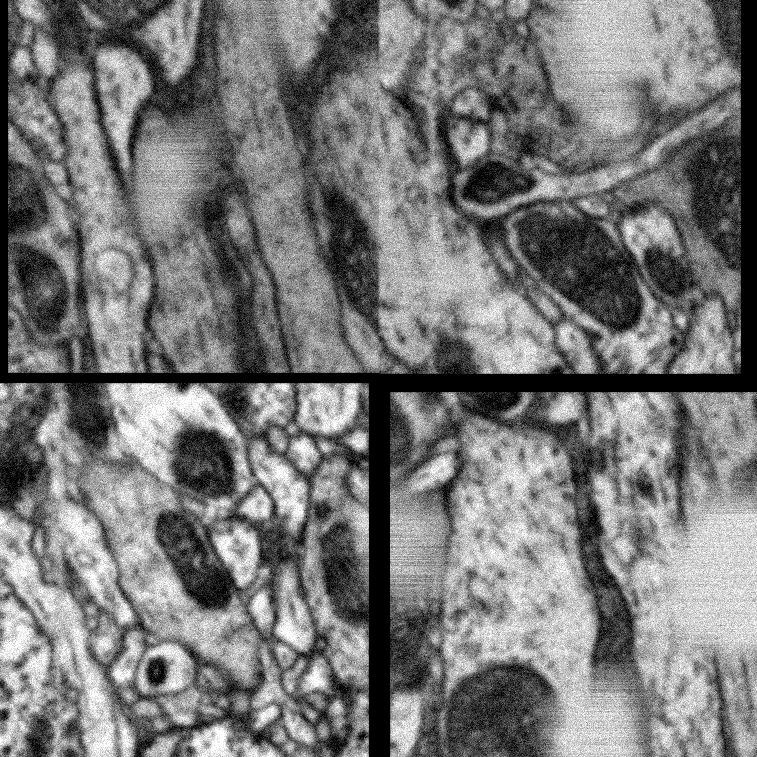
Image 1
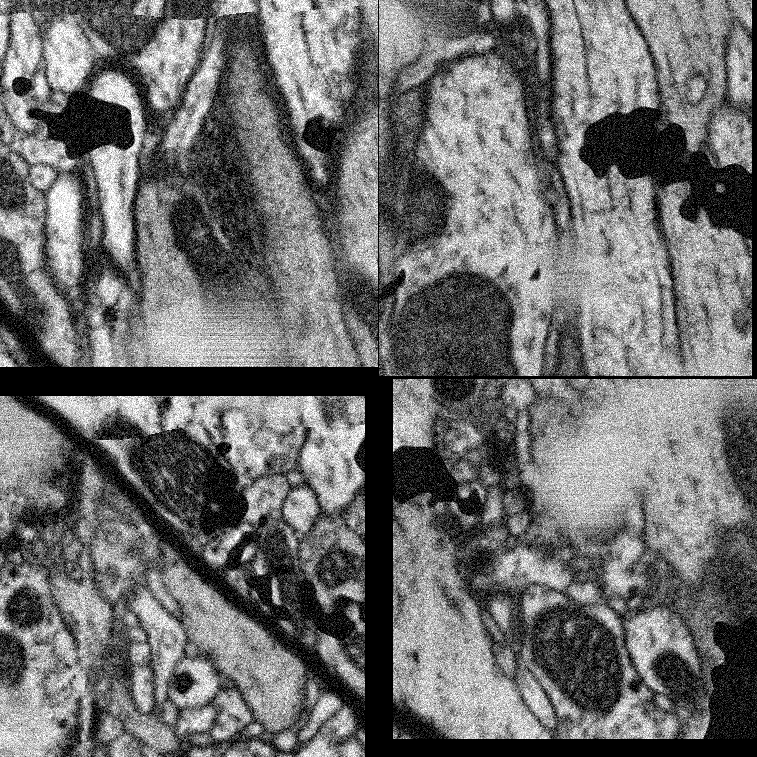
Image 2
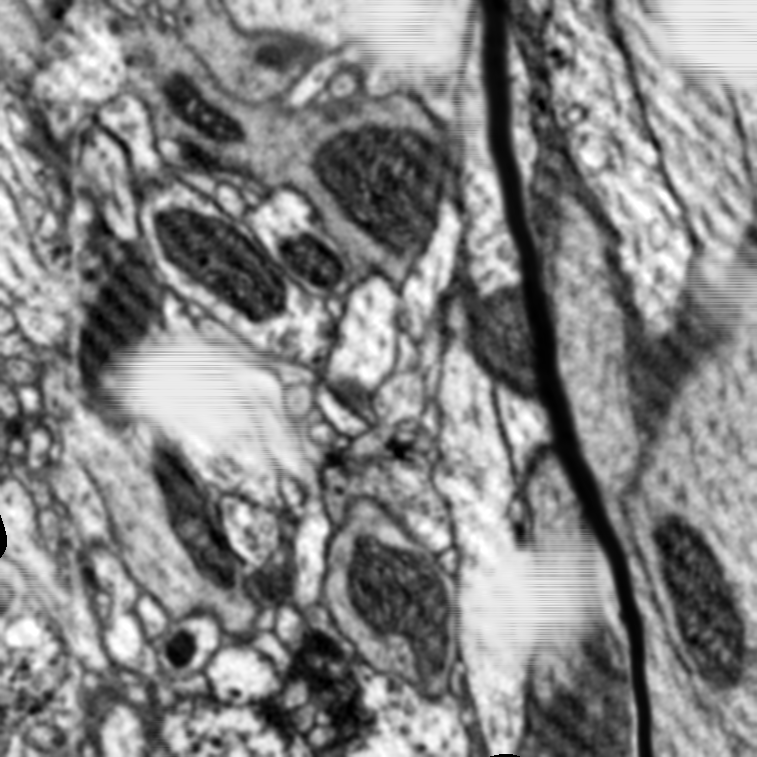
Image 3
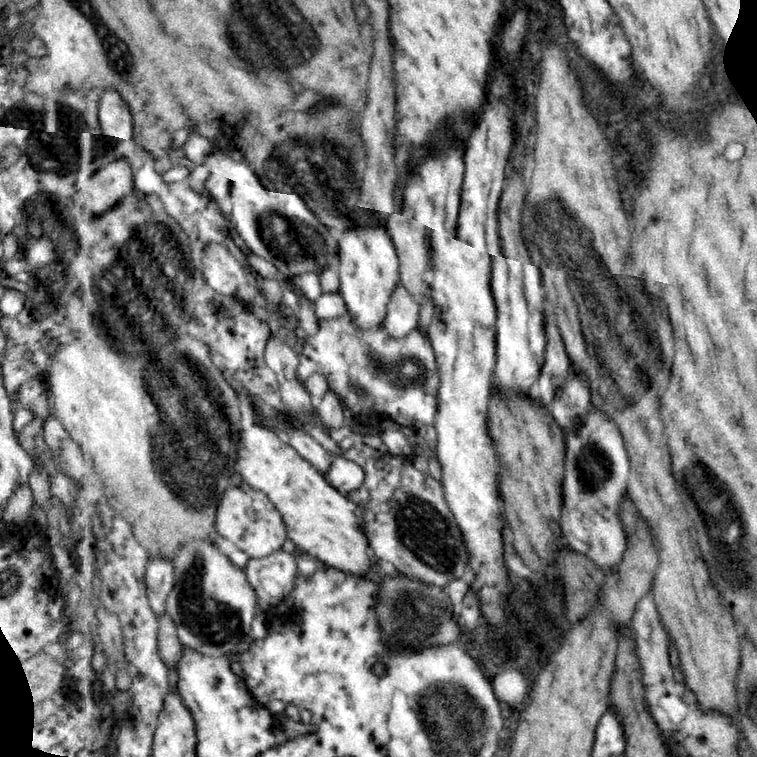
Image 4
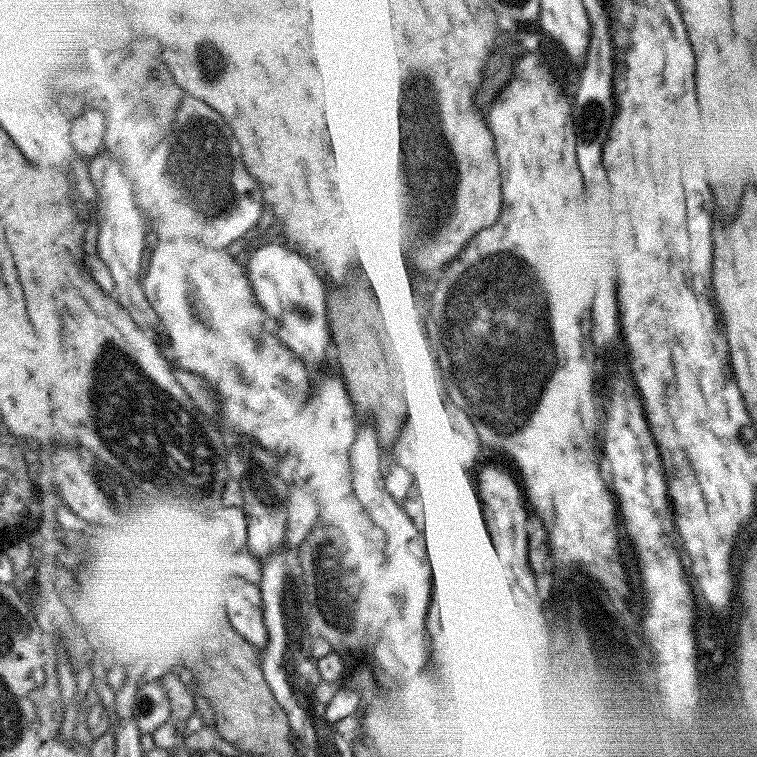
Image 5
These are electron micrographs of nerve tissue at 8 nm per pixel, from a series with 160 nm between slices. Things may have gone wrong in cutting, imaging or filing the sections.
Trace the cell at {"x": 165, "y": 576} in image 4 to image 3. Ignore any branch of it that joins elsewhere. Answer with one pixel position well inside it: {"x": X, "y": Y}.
{"x": 155, "y": 618}

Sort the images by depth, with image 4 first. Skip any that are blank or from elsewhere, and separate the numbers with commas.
4, 3, 1, 2, 5

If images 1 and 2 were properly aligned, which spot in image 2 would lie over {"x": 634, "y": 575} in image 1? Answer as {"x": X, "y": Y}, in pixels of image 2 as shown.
{"x": 592, "y": 185}

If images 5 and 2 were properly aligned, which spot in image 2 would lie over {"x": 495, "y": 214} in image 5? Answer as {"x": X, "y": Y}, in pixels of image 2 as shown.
{"x": 446, "y": 234}

